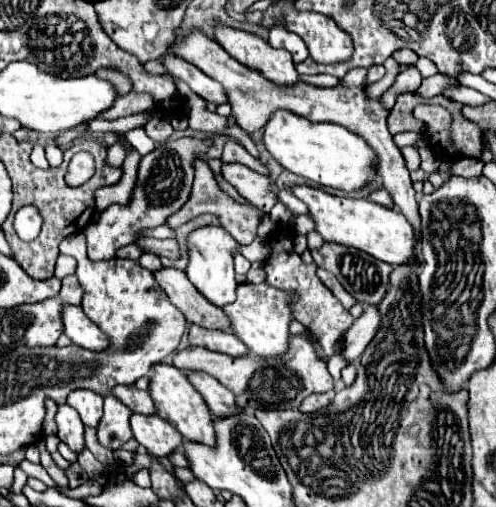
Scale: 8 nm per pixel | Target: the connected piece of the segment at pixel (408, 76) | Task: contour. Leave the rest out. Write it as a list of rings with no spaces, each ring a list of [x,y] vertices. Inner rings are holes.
[[[409,68],[409,70],[401,72],[401,74],[395,78],[395,82],[391,84],[391,88],[381,96],[381,98],[383,98],[383,104],[385,104],[387,108],[391,108],[391,106],[395,104],[397,96],[401,96],[401,94],[405,94],[405,92],[415,92],[419,86],[421,86],[421,74],[419,74],[415,68]]]

